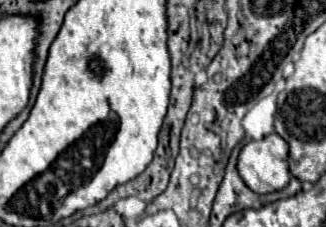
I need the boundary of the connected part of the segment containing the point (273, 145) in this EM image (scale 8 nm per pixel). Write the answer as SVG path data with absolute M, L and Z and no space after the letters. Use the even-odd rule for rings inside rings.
M269 134L257 142L251 140L239 152L239 176L257 194L281 190L289 184L291 178L287 168L287 156L289 146L277 134Z

